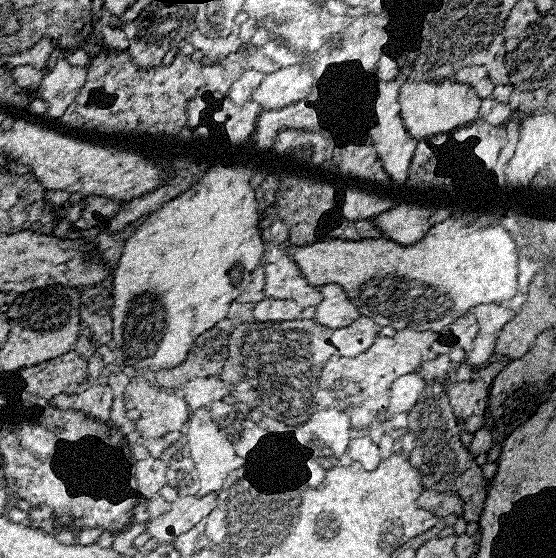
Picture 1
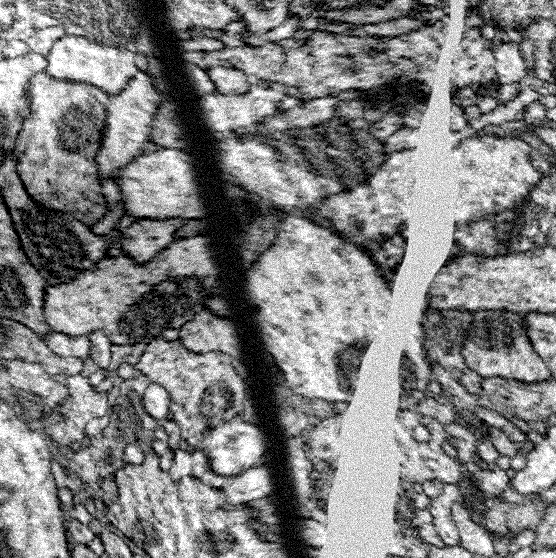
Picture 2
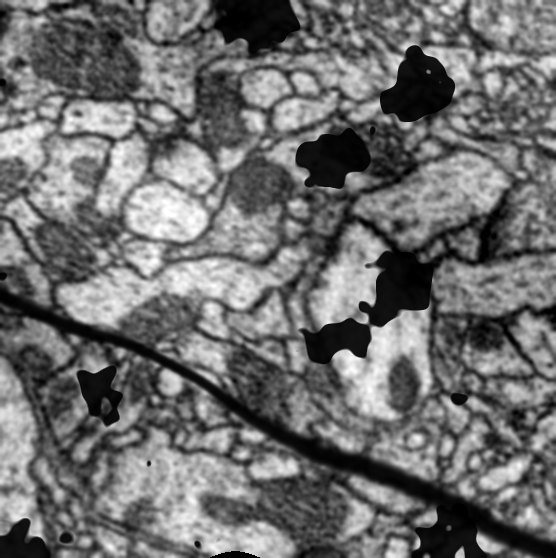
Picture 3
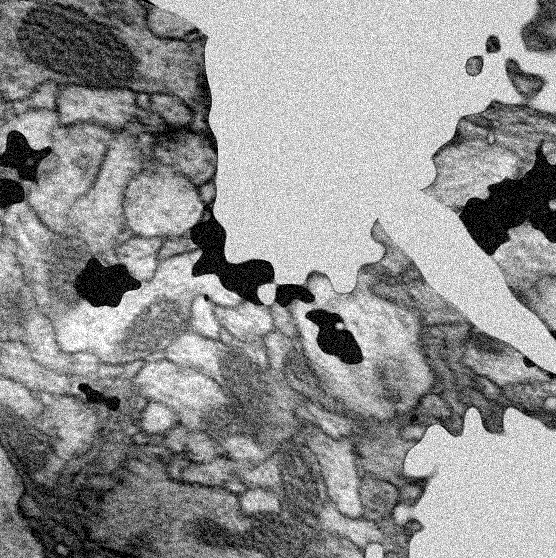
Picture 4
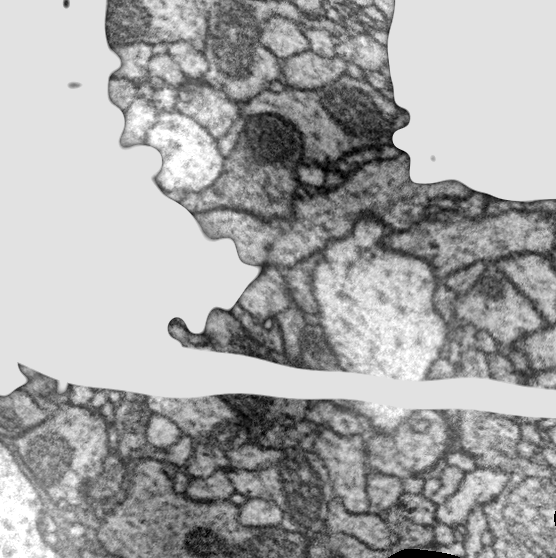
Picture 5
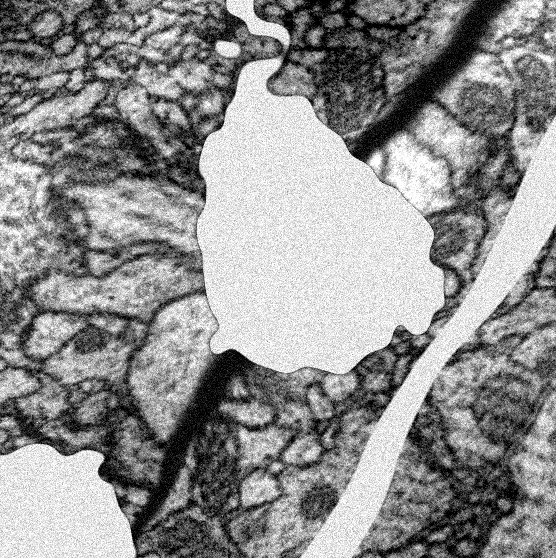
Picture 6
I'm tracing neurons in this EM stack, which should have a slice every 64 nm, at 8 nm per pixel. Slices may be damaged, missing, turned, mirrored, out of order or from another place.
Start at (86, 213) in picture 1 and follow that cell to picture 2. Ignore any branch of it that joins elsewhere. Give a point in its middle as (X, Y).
(478, 236)

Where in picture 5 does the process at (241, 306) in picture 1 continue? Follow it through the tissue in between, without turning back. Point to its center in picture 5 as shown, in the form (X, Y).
(293, 323)

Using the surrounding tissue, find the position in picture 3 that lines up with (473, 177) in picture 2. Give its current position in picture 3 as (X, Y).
(460, 183)

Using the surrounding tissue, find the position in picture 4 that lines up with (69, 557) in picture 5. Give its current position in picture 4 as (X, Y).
(49, 542)

